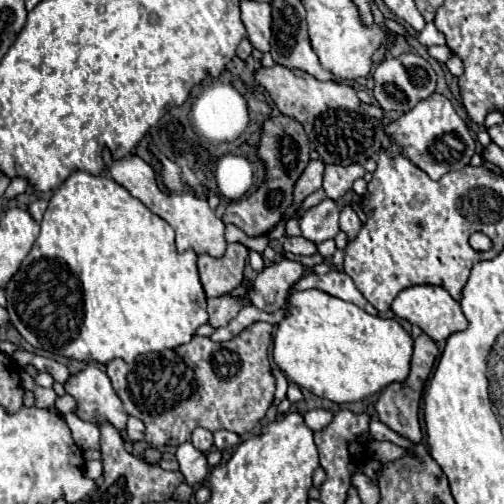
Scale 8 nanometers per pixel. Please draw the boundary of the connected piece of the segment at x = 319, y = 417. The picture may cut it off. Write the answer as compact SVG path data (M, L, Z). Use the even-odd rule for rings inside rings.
M313 409L305 413L305 423L313 431L321 431L323 427L327 427L327 423L331 423L331 419L333 419L333 413L327 409Z

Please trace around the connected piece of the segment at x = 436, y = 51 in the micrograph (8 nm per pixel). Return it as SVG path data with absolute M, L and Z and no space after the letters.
M447 45L443 47L427 47L427 53L429 57L433 57L437 63L445 63L447 57L451 57L451 49Z

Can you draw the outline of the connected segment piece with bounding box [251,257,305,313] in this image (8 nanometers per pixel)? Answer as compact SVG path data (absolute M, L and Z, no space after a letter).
M279 259L265 267L253 281L251 303L267 313L279 309L285 303L285 295L293 283L305 273L305 267L293 259Z

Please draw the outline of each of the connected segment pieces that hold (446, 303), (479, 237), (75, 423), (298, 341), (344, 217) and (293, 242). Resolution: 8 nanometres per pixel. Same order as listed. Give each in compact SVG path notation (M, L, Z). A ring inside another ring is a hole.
M435 285L407 287L395 297L391 309L401 319L407 319L409 323L419 325L433 341L447 339L451 333L467 329L467 319L465 319L461 307L459 307L459 301L455 301L443 287L435 287Z
M473 233L473 235L469 237L469 245L471 245L475 251L489 251L489 249L493 247L493 241L491 241L487 235L483 235L483 233Z
M65 413L63 415L67 427L73 433L75 445L79 449L99 449L99 429L95 423L87 423L83 419L79 419L75 413Z
M319 289L291 295L289 317L277 325L273 347L277 367L293 383L333 403L355 403L391 383L403 383L411 353L413 339L395 319L373 317Z
M345 207L345 209L341 211L339 225L341 225L341 231L347 235L347 241L355 239L355 235L357 235L359 229L361 229L361 221L359 221L357 213L355 213L351 207Z
M301 235L299 237L285 237L283 247L285 247L285 251L295 253L295 255L315 255L317 253L317 245L311 243L309 239L303 239Z

